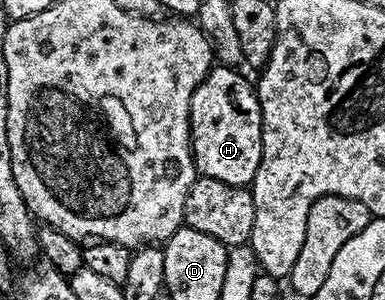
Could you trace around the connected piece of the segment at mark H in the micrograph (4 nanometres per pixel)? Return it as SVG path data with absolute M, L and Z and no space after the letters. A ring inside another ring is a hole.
M222 64L216 65L207 74L207 79L193 92L191 101L191 155L195 169L202 177L222 180L225 184L250 187L257 176L257 168L263 155L263 117L258 89L239 74L238 69Z

